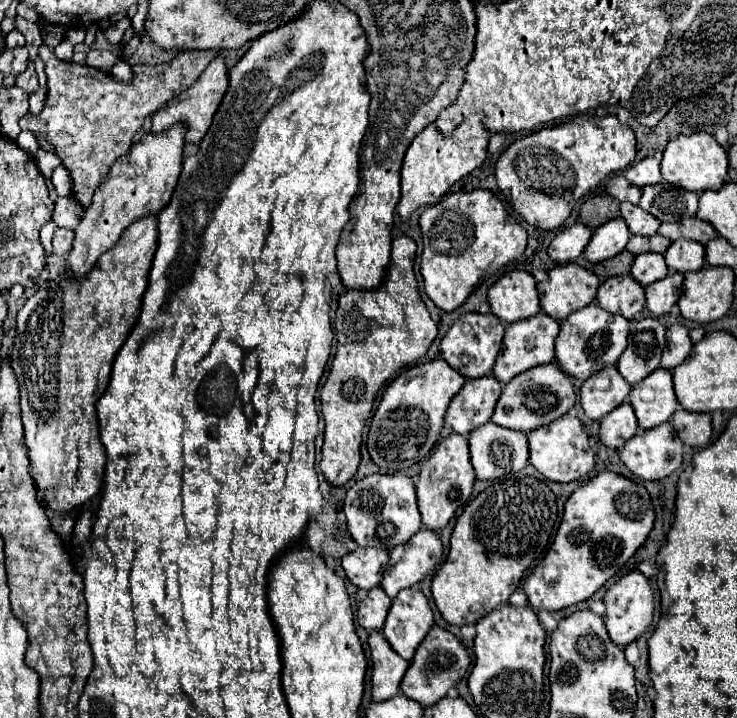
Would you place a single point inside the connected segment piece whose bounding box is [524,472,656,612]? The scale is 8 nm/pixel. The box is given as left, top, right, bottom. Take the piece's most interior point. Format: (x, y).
(608, 518)

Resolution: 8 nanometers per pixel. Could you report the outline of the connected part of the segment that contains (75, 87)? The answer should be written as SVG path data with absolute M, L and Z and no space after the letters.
M40 46L40 60L46 64L48 76L48 98L44 110L38 116L28 114L28 120L20 120L22 130L34 132L38 138L48 140L54 148L66 170L72 174L74 198L82 206L90 206L94 190L108 176L110 166L132 146L134 132L144 124L146 116L156 112L176 94L184 92L198 80L204 68L216 58L214 50L196 50L180 52L172 62L160 66L134 66L134 80L130 86L118 82L108 72L80 66L70 62L68 76L70 88L64 88L58 80L60 60L48 46Z

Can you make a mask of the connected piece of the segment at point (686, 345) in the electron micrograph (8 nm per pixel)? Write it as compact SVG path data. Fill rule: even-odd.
M672 324L668 328L668 348L662 354L660 366L666 370L674 370L678 364L682 364L682 360L686 360L690 350L692 350L690 330L682 324Z

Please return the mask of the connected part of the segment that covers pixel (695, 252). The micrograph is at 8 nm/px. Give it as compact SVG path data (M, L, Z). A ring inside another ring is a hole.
M678 240L672 242L670 248L666 250L664 258L670 270L674 272L690 272L690 270L698 270L704 266L704 246L692 240Z

